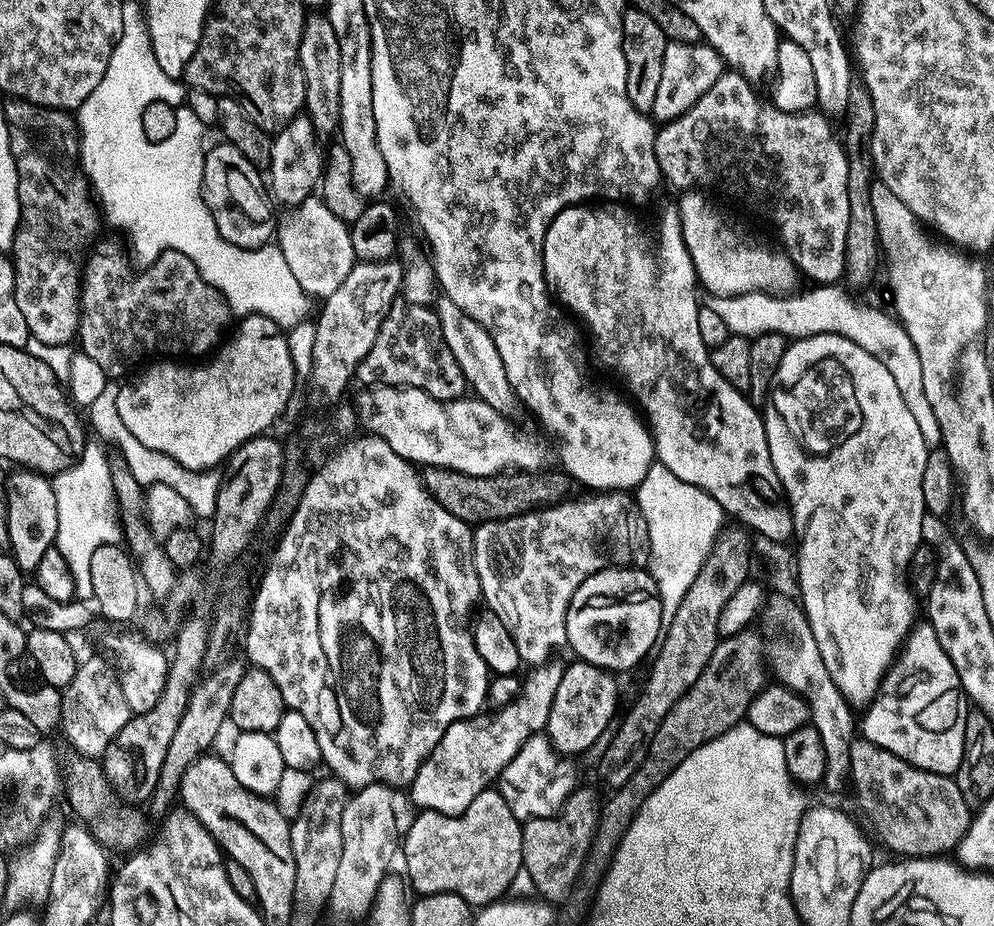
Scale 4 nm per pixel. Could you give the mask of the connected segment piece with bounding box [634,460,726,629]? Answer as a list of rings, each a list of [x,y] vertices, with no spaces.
[[[653,461],[646,477],[635,489],[634,499],[640,508],[648,530],[648,562],[650,572],[658,586],[662,602],[661,627],[668,629],[686,590],[693,585],[698,571],[712,552],[723,529],[726,513],[714,498],[700,487],[682,482],[660,461]]]

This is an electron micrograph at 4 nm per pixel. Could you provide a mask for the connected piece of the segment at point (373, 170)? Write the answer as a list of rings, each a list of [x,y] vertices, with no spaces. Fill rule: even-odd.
[[[359,3],[348,8],[348,17],[341,27],[340,49],[342,50],[342,118],[340,119],[339,139],[342,147],[350,154],[354,186],[365,198],[376,198],[384,187],[389,187],[386,158],[378,150],[378,134],[374,122],[374,86],[372,85],[372,35],[368,18]]]

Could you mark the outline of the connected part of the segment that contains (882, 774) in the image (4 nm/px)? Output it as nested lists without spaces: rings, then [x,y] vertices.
[[[863,738],[853,739],[850,745],[850,788],[856,791],[856,804],[864,811],[868,819],[867,827],[876,831],[876,836],[889,848],[904,858],[919,854],[946,854],[950,848],[955,849],[960,840],[968,833],[974,815],[968,807],[963,793],[952,776],[943,776],[938,772],[924,770],[914,766],[909,760],[898,758],[898,754],[890,754],[890,750],[882,750],[874,742]]]

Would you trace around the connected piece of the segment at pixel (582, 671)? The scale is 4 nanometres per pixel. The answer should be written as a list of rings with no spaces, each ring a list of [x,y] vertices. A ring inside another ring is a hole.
[[[581,660],[574,662],[565,667],[545,728],[553,748],[562,756],[580,754],[592,747],[605,731],[606,734],[618,704],[618,688],[614,684],[605,684],[605,669]]]

